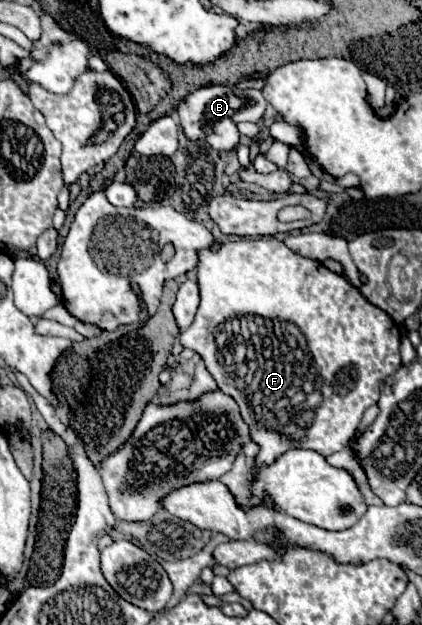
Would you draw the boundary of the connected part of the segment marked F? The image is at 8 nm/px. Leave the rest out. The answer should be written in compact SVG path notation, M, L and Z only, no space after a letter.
M273 236L243 237L236 241L229 241L228 244L214 244L212 248L200 250L198 256L200 256L200 262L198 262L198 286L200 286L200 298L202 300L200 300L200 308L196 312L194 322L190 324L190 328L186 328L186 332L180 332L178 338L180 338L180 344L184 348L190 348L190 350L194 350L194 352L198 352L202 356L202 360L206 362L206 368L212 374L212 378L216 380L218 388L224 394L228 394L230 398L236 400L236 404L240 408L240 414L242 414L242 418L246 420L246 424L250 428L250 438L260 448L256 458L254 458L254 462L252 462L250 474L254 476L254 472L260 466L270 466L278 456L282 456L284 452L294 450L294 448L312 448L312 450L316 450L322 456L330 456L334 452L340 452L356 436L356 430L358 430L358 424L362 420L364 410L378 402L378 396L380 396L378 382L382 384L384 378L388 378L390 374L394 374L402 366L400 364L400 354L398 354L400 328L396 326L396 330L394 330L394 320L384 310L380 310L378 306L370 304L360 294L360 290L356 286L352 286L344 276L328 270L326 266L322 266L316 260L310 260L310 258L294 254L290 248L286 248L284 242L276 240Z

